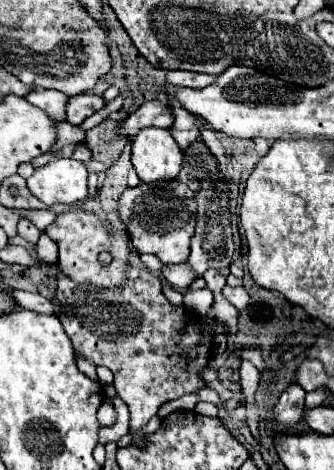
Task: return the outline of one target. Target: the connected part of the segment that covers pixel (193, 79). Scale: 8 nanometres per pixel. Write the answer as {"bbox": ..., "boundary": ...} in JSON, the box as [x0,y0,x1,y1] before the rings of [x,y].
{"bbox":[165,70,217,90],"boundary":[[[169,70],[167,72],[167,80],[165,80],[165,84],[169,86],[169,88],[191,88],[191,90],[195,90],[195,88],[205,88],[205,86],[209,86],[209,84],[213,84],[213,80],[215,80],[217,76],[209,76],[209,74],[197,74],[197,72],[175,72],[175,70]]]}

